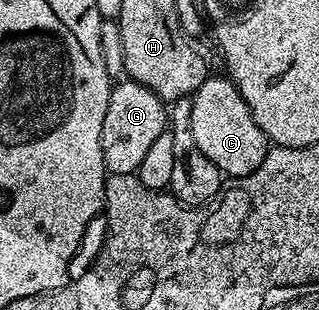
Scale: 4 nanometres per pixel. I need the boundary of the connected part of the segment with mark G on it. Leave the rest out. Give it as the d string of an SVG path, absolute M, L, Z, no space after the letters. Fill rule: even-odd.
M123 79L112 88L109 107L105 107L105 123L101 123L101 151L103 166L108 174L138 174L141 159L149 151L157 135L168 132L168 106L149 87L130 79ZM120 84L120 85L119 85Z

